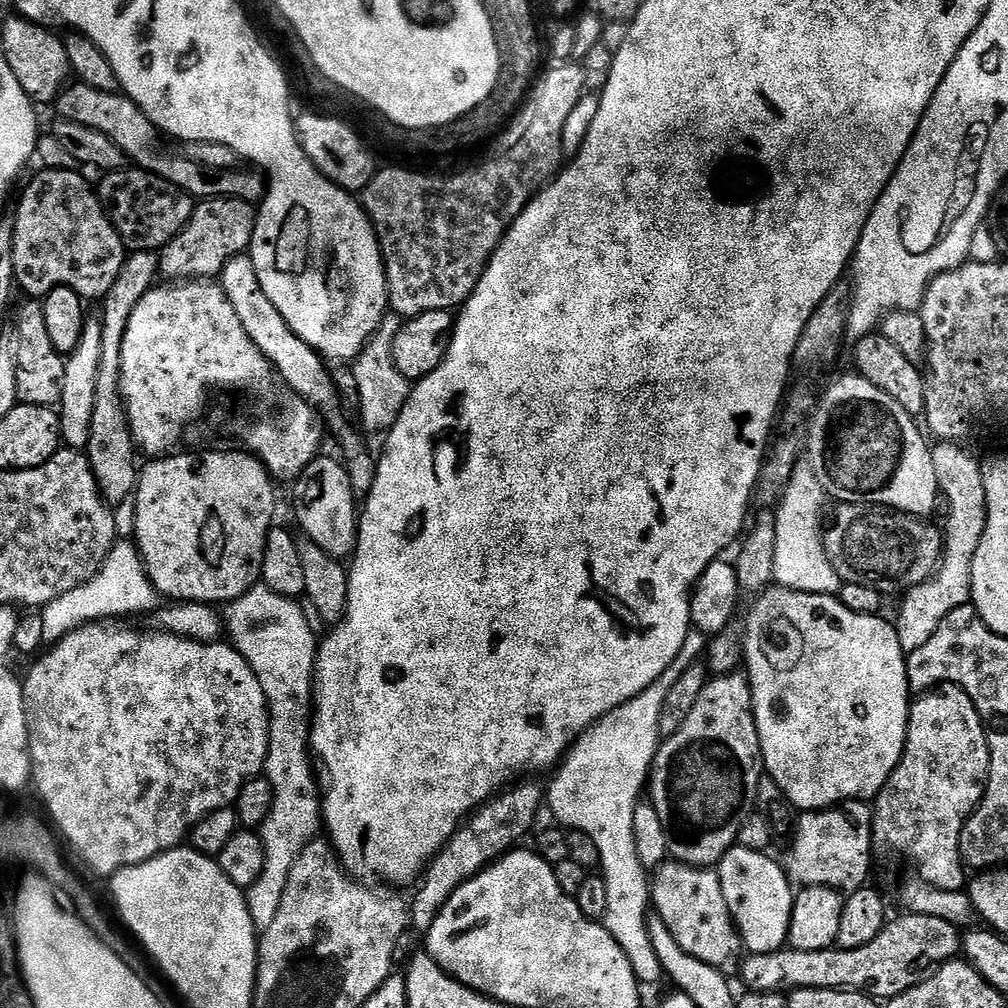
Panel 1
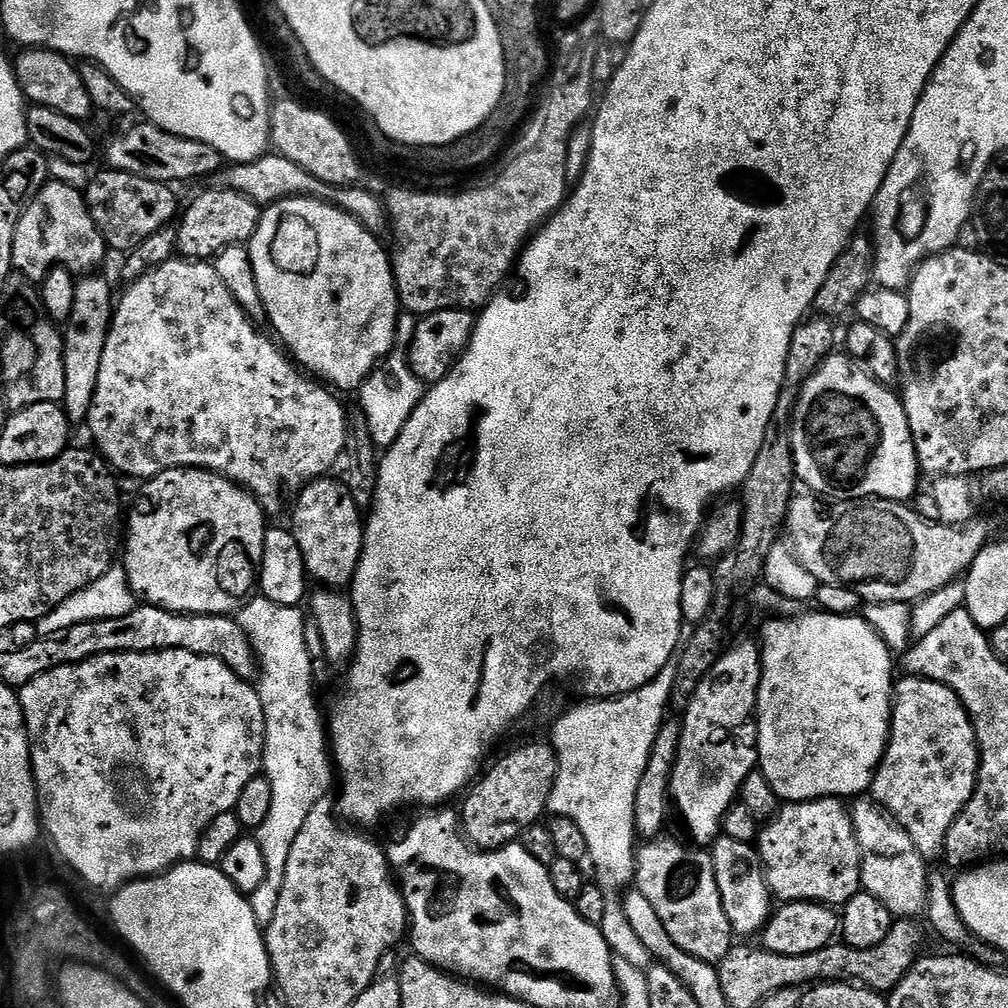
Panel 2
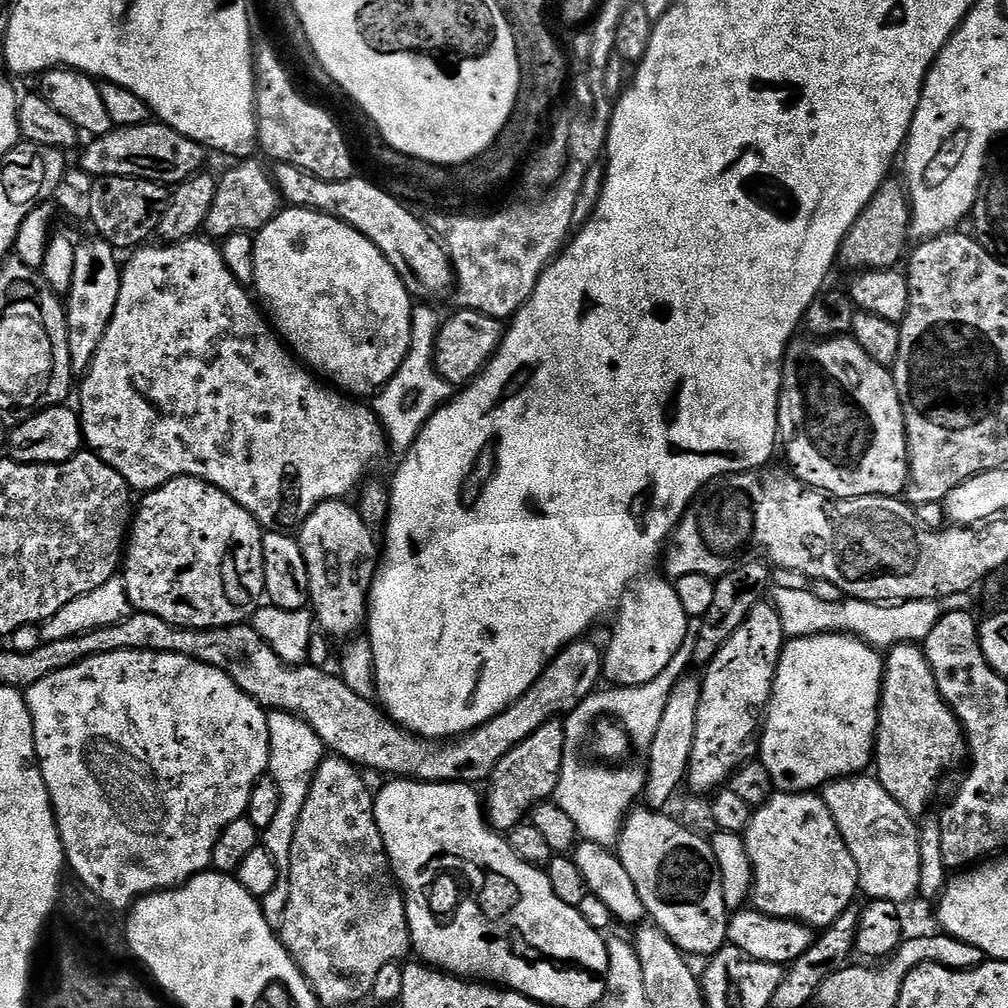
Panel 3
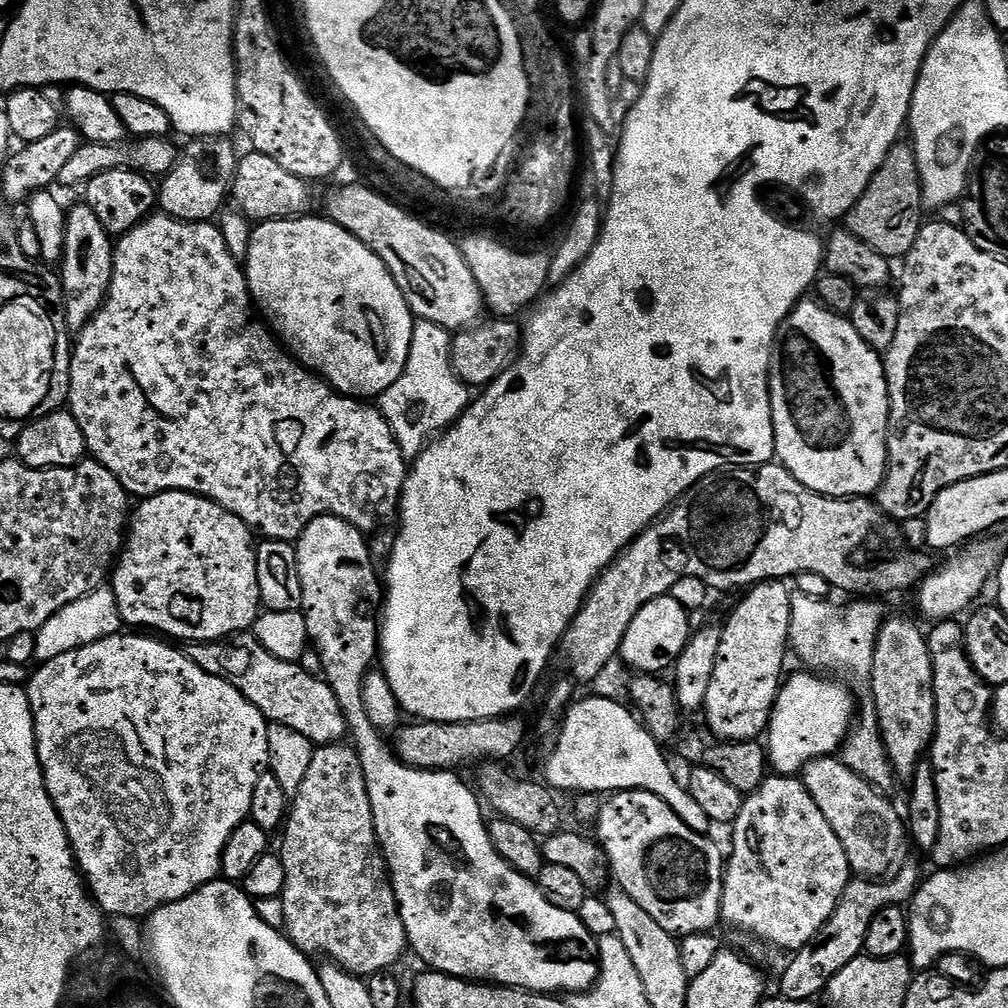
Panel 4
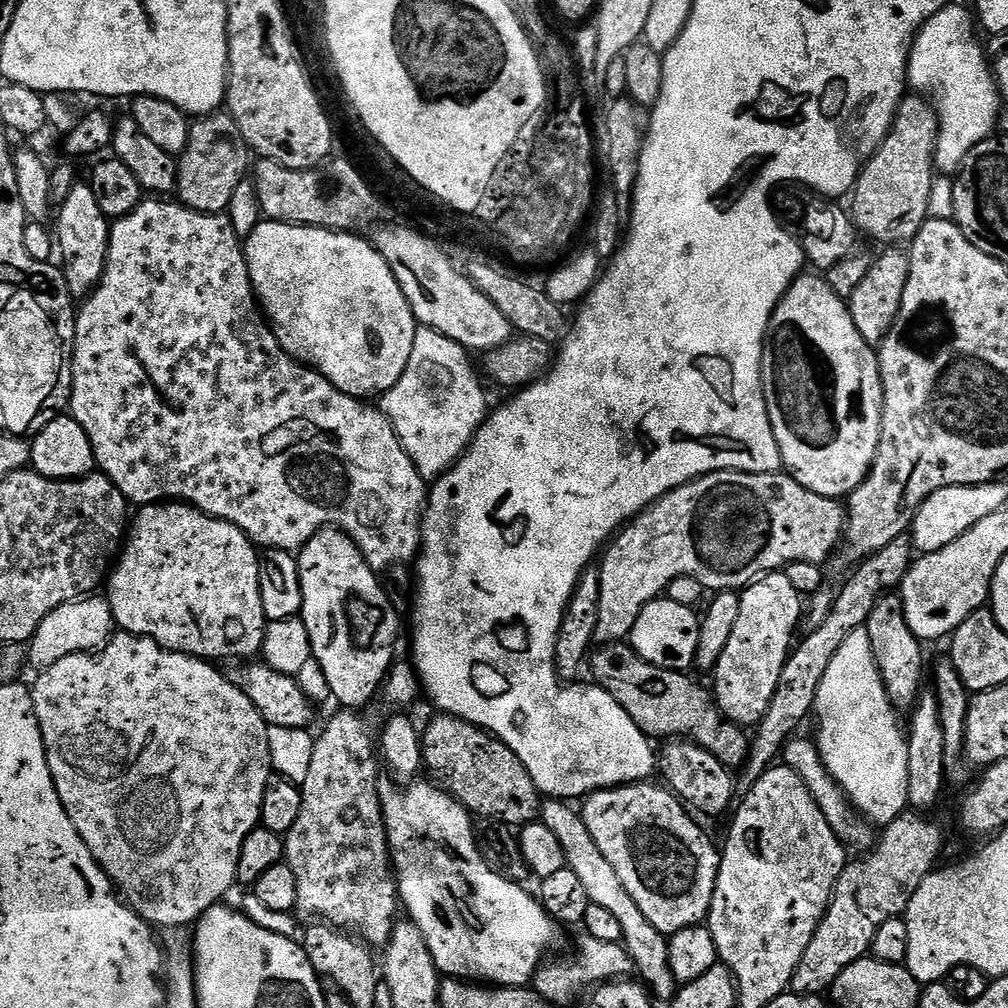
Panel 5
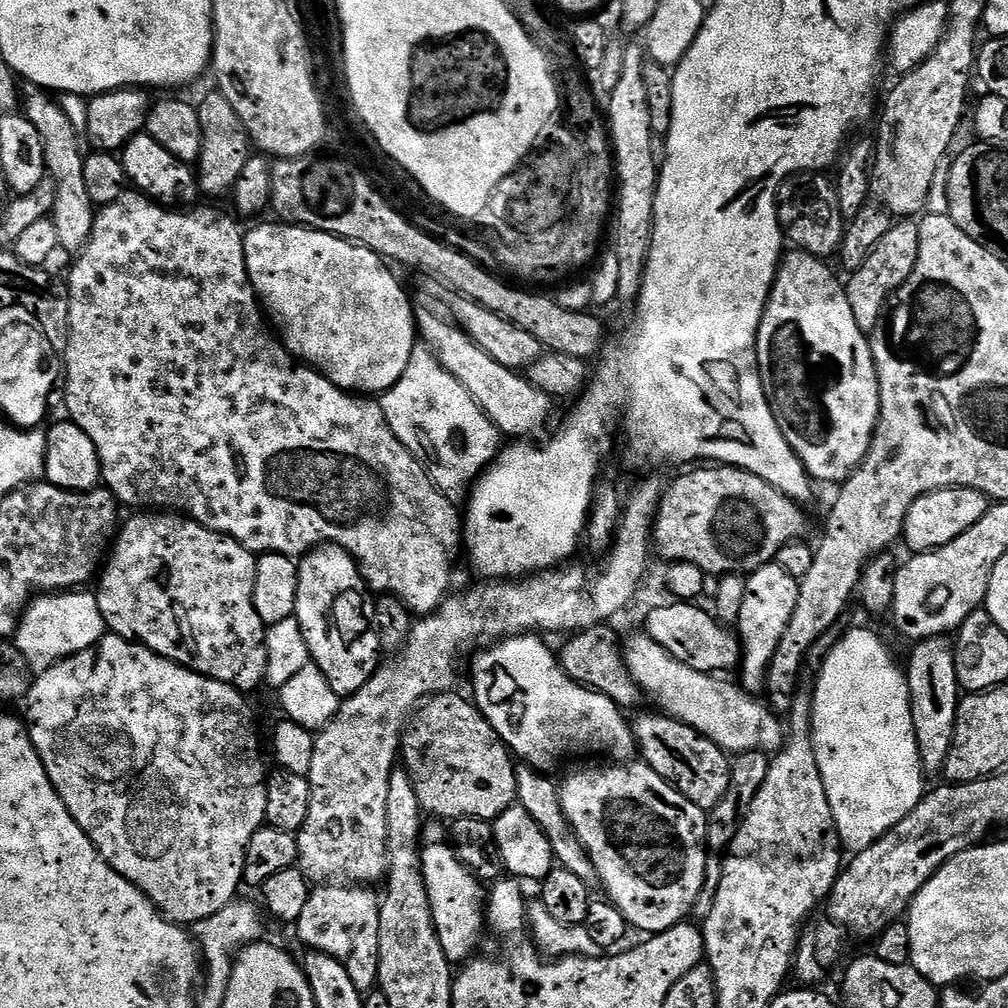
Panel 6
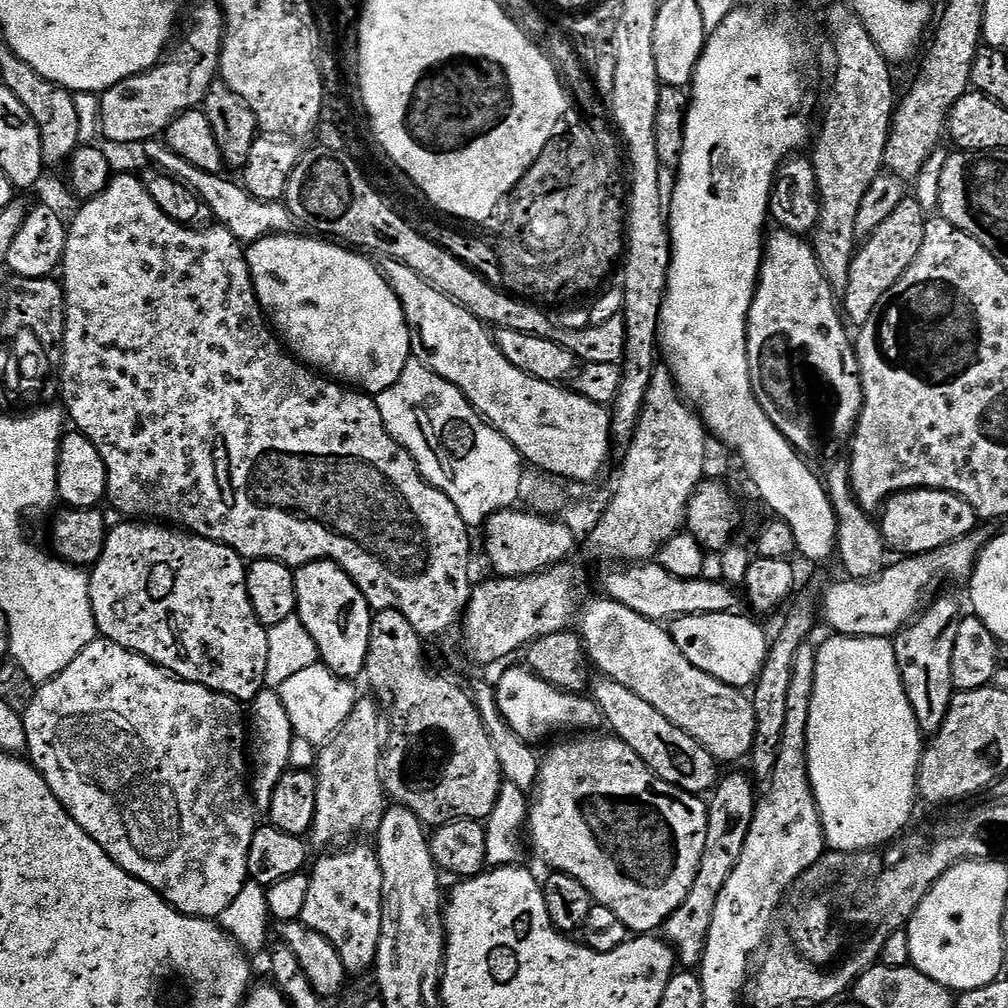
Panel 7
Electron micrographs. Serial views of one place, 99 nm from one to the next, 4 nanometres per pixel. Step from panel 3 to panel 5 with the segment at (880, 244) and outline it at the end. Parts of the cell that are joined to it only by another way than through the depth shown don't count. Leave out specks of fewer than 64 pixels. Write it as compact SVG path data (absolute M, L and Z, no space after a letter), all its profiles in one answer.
M920 94L905 95L886 138L861 170L850 196L852 223L863 235L881 240L884 246L904 246L929 219L939 129L940 119L931 103Z

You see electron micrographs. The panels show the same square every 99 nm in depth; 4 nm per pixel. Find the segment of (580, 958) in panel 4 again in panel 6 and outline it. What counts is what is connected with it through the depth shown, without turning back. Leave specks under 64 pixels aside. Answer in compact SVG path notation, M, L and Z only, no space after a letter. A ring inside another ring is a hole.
M321 543L299 561L298 567L300 581L295 618L302 626L302 638L306 638L311 663L316 664L322 674L326 674L326 682L330 682L330 690L334 690L334 694L347 698L362 690L362 686L370 682L370 678L382 663L381 657L376 657L381 655L382 649L374 627L373 597L352 555L337 544ZM432 822L432 825L425 827L422 832L423 847L420 850L420 873L424 879L426 894L428 895L428 906L432 911L432 921L438 934L438 942L442 942L442 950L449 962L464 962L477 951L480 939L486 936L486 892L481 881L476 879L471 870L456 857L451 843L445 842L446 832L439 828L441 825Z

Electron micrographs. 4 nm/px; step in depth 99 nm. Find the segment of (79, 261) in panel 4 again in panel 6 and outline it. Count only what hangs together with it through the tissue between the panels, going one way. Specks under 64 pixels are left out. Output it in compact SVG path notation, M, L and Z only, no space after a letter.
M28 86L23 89L22 114L38 130L38 138L42 138L44 170L56 187L50 219L54 222L54 230L58 230L60 248L71 254L79 254L92 237L97 214L97 209L90 202L90 194L86 194L86 178L82 175L84 158L78 154L77 147L81 133L74 130L59 99L51 91L42 88Z

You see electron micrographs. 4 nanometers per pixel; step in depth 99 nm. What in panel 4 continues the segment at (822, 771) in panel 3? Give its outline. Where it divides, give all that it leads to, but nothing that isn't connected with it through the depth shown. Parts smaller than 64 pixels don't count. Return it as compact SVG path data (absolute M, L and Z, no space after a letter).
M796 672L783 681L766 733L766 751L770 768L777 776L795 777L810 762L823 756L836 756L854 727L858 703L848 688L836 680L815 676L812 672Z

